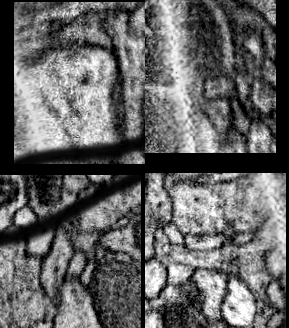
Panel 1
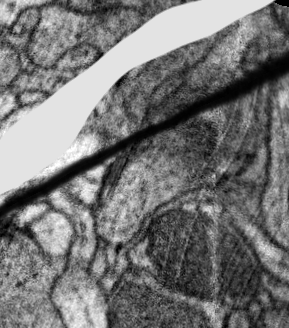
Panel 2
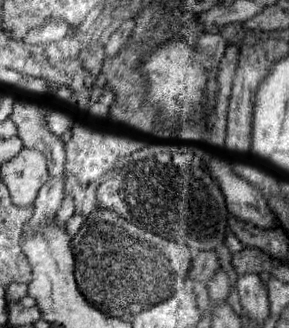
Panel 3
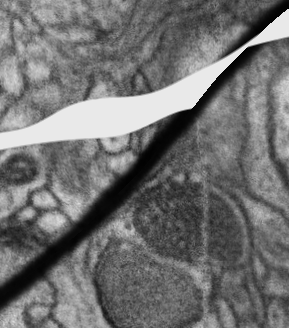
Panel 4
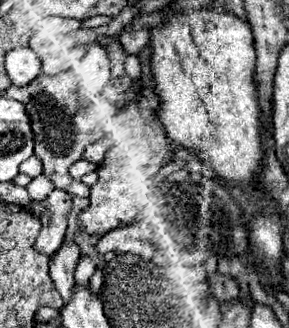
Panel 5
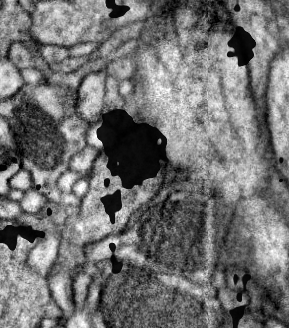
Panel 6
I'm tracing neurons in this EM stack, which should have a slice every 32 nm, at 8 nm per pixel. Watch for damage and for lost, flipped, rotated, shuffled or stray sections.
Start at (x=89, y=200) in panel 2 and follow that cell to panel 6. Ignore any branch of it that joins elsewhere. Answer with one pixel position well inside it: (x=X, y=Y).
(x=66, y=182)

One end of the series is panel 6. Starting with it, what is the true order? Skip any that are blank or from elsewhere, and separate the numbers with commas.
6, 5, 1, 4, 3, 2

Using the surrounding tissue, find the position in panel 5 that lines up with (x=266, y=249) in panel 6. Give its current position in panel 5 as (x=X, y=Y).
(x=260, y=236)

